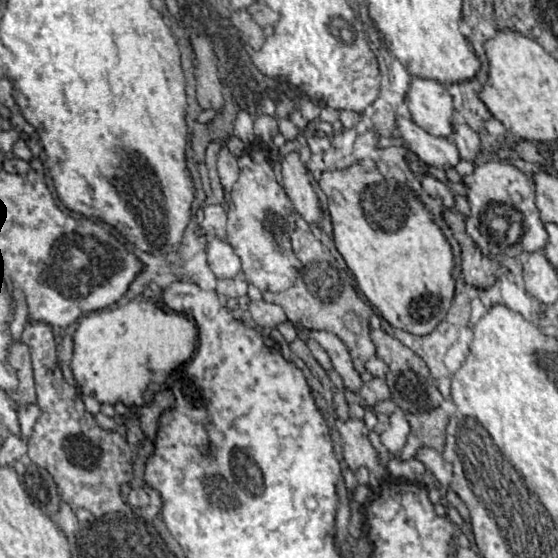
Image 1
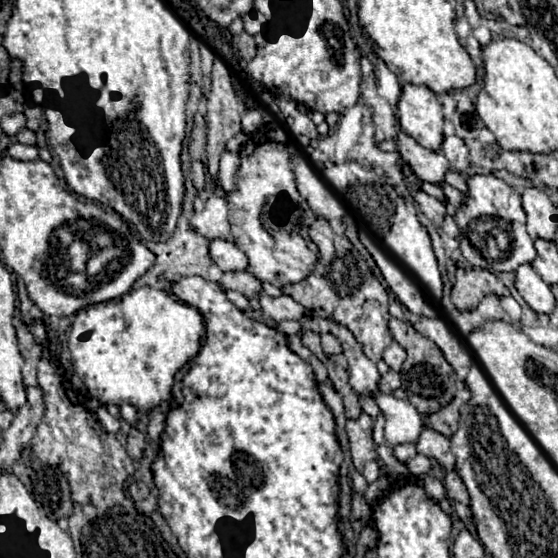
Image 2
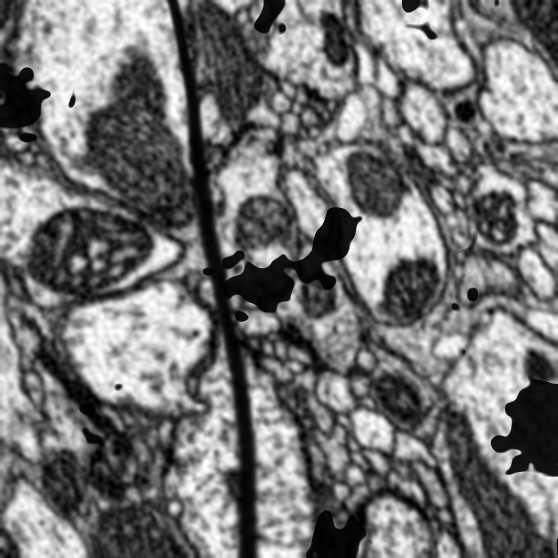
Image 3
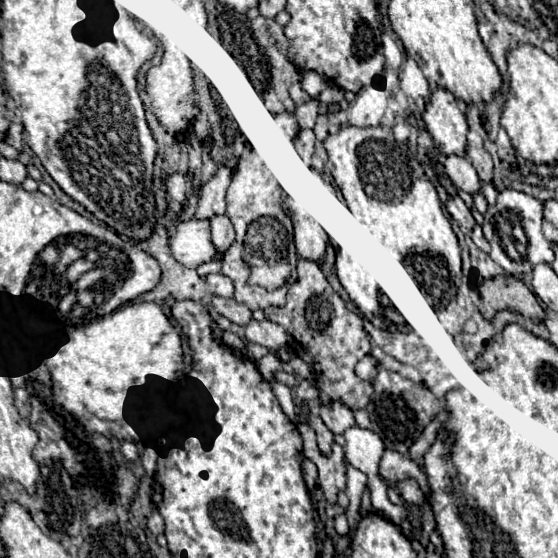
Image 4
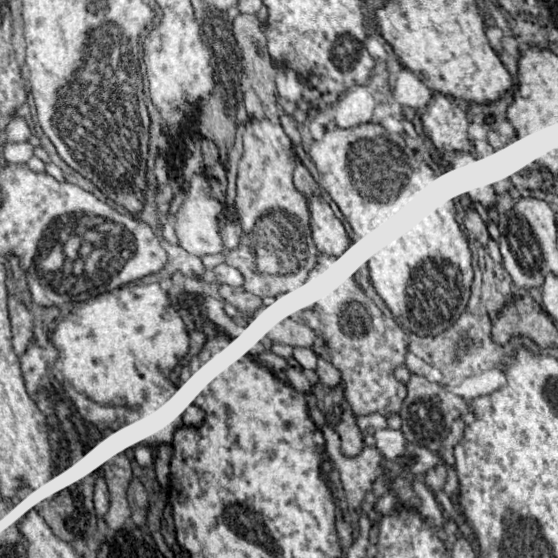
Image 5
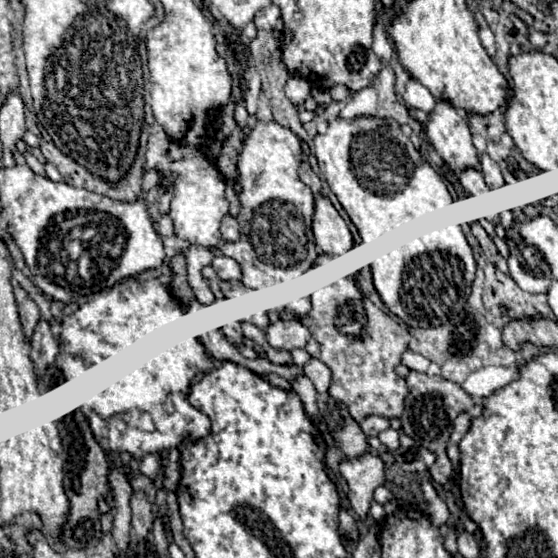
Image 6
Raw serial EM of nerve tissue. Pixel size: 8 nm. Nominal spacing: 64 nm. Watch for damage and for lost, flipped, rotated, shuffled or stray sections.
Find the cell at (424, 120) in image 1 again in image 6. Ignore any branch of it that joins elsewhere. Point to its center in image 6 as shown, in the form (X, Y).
(450, 136)

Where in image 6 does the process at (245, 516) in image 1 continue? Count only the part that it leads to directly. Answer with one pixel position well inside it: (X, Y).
(261, 514)

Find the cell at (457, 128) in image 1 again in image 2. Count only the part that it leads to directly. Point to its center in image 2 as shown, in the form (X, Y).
(457, 154)

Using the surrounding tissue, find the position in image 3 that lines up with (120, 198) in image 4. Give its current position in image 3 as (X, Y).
(141, 171)

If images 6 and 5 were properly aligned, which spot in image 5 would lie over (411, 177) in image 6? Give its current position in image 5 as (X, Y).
(409, 174)

